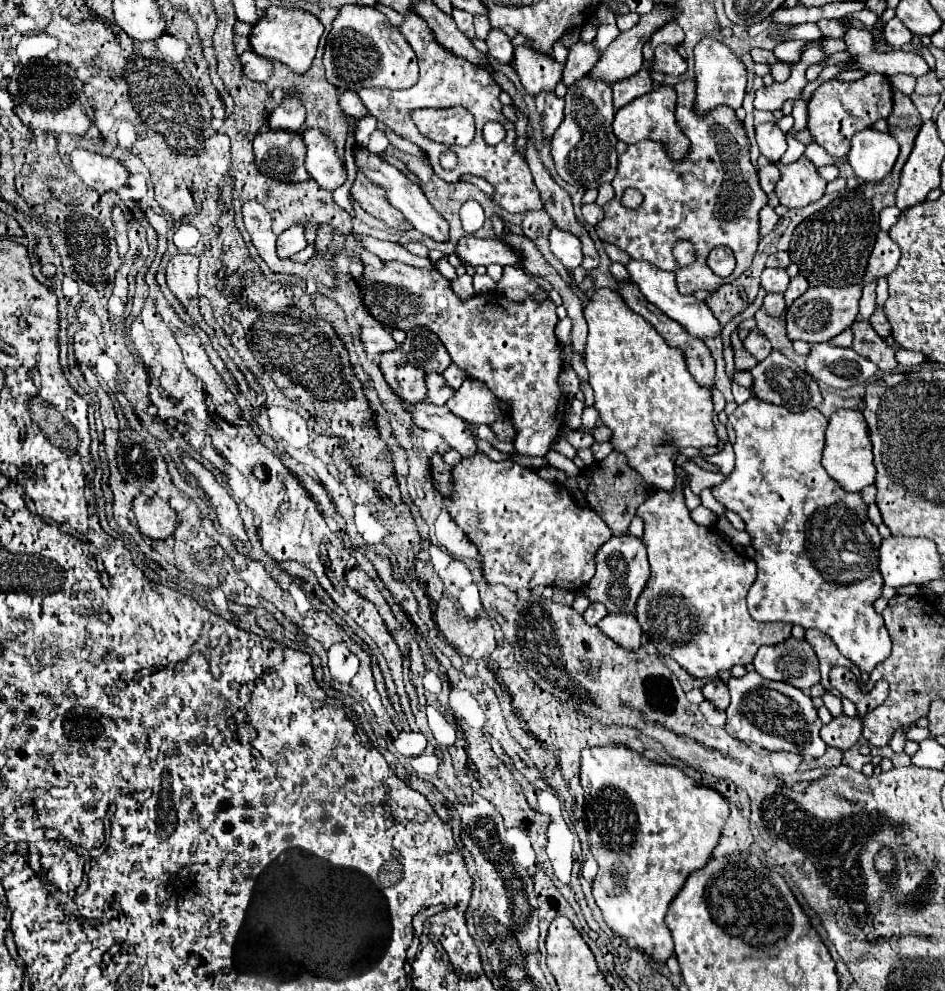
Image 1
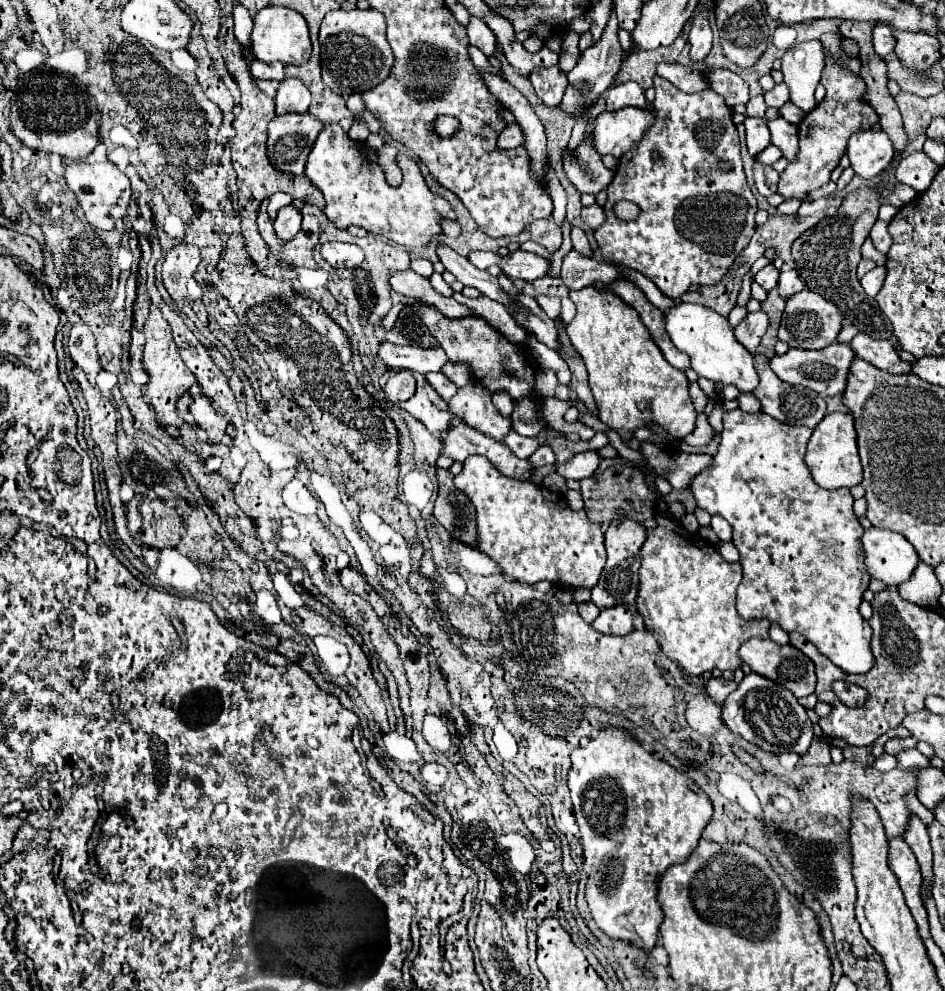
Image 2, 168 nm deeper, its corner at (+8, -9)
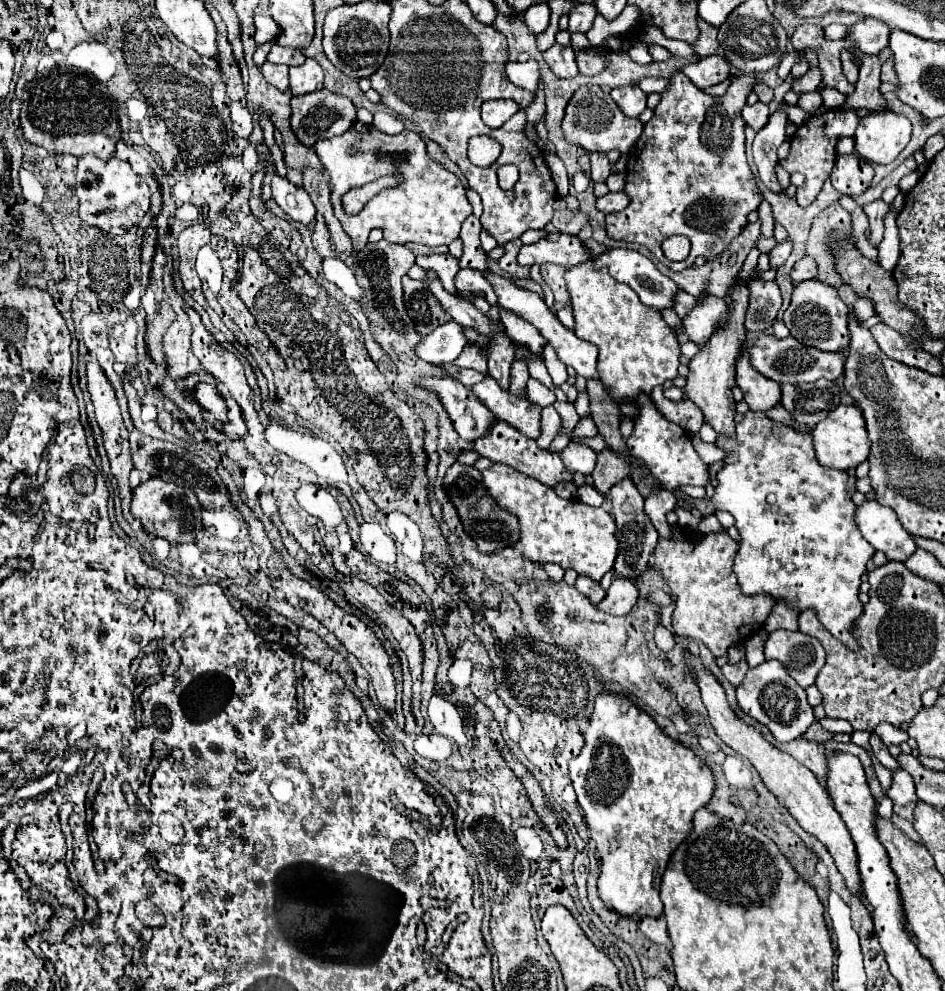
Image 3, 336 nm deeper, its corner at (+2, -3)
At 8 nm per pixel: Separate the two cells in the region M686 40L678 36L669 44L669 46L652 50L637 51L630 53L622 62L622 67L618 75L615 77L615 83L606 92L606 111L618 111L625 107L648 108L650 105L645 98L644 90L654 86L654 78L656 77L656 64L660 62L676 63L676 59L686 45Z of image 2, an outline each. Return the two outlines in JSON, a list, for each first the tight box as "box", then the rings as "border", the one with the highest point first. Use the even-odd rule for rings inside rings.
[{"box":[615,36,686,90],"border":[[[678,36],[669,46],[652,50],[630,53],[622,62],[622,67],[615,77],[615,83],[633,81],[642,89],[647,90],[654,86],[656,64],[660,62],[676,63],[676,59],[686,45],[686,40]]]},{"box":[606,83,650,111],"border":[[[614,83],[606,92],[606,111],[618,111],[625,107],[648,108],[650,105],[645,98],[644,89],[638,83]]]}]

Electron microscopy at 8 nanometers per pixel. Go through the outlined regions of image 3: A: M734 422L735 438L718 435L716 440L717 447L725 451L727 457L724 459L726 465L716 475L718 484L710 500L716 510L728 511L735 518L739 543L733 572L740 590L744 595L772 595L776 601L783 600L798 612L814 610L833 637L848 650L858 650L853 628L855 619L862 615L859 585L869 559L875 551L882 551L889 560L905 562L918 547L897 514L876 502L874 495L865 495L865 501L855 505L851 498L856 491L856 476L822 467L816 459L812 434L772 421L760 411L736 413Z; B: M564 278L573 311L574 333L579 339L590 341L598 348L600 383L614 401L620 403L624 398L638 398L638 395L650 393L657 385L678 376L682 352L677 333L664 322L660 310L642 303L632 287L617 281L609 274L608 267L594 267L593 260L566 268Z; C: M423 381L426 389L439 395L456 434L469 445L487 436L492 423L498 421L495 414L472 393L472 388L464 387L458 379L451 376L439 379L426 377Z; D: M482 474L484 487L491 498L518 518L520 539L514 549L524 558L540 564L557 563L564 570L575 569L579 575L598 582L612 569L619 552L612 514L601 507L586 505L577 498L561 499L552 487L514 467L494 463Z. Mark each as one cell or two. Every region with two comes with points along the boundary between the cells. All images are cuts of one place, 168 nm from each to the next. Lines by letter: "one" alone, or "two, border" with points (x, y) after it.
A: two, border (856, 506), (853, 515), (854, 523), (859, 533), (876, 550)
B: one
C: one
D: one

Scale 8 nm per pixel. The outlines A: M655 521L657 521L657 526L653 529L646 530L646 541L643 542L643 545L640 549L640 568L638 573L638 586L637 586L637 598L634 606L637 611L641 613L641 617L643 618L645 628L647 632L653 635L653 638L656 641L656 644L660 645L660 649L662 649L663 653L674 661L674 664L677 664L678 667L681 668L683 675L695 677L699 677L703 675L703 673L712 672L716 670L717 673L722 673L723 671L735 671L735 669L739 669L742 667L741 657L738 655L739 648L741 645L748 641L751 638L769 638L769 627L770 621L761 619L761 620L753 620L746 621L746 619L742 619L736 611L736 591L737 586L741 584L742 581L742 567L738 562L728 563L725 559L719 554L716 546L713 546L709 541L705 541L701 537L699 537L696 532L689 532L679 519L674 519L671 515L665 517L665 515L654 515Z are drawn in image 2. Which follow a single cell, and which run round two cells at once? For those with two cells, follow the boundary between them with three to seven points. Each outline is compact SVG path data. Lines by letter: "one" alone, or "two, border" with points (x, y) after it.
A: one

